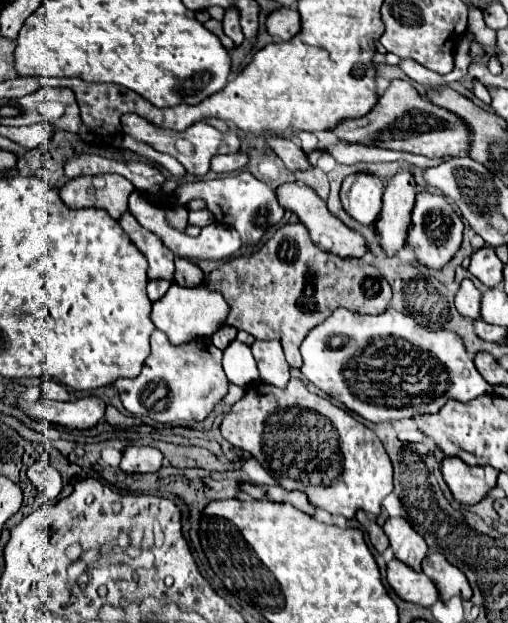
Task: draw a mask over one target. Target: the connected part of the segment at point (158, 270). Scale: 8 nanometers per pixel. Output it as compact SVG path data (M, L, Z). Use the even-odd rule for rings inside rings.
M129 209L121 215L119 225L127 231L127 235L137 245L137 249L147 257L149 279L161 277L161 279L173 281L173 271L175 271L173 259L175 259L175 255L171 253L171 249L167 249L167 245L163 245L163 241L155 233L151 233L143 225L139 225L139 221L135 221L135 217L131 215Z

